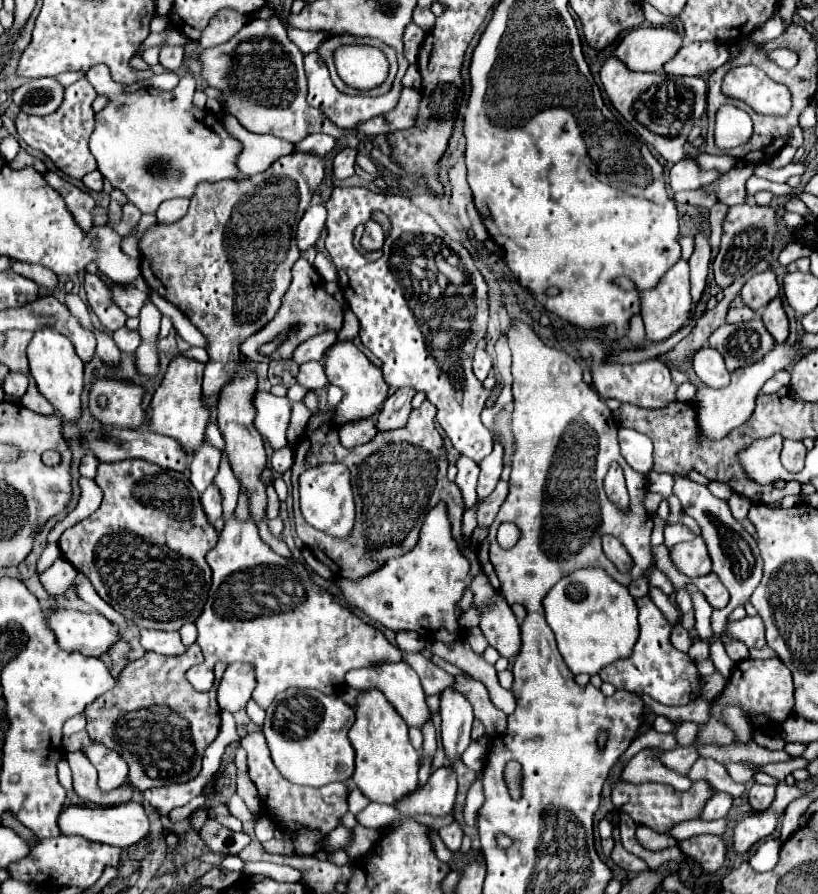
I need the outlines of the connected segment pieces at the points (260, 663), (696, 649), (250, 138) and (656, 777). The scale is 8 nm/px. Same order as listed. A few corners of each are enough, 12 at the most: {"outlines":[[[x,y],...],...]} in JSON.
{"outlines":[[[235,517],[195,621],[205,663],[251,663],[253,699],[341,691],[399,649]],[[697,641],[689,649],[693,661],[703,661],[709,657],[705,643]],[[219,113],[227,133],[241,143],[237,167],[245,177],[263,173],[295,151],[289,141],[247,131]],[[655,749],[637,753],[619,781],[633,784],[663,783],[679,791],[692,781],[665,769]]]}

